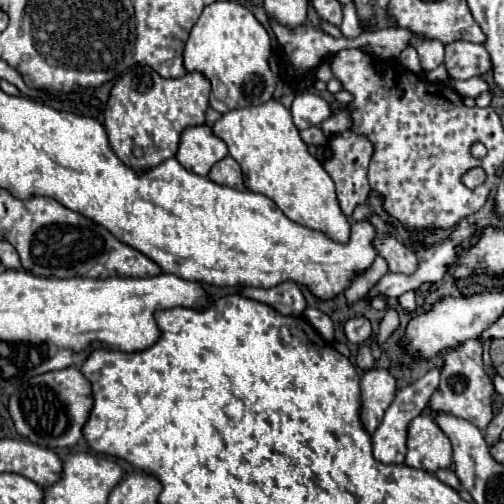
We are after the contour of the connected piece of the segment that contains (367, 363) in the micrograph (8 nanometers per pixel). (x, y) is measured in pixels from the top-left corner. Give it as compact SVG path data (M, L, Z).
M361 345L359 347L359 353L357 353L357 365L367 371L367 369L373 369L373 363L375 363L375 359L371 355L369 345Z

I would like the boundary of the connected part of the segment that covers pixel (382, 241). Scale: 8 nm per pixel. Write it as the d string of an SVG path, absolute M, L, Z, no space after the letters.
M371 217L371 223L377 227L375 249L389 263L389 271L395 271L395 273L415 273L415 269L419 267L417 255L409 247L405 247L401 241L397 241L395 237L389 237L385 221L381 217Z

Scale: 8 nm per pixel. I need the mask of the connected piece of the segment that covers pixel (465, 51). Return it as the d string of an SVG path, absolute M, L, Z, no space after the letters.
M455 41L445 47L445 67L451 79L471 79L491 71L491 57L483 45Z

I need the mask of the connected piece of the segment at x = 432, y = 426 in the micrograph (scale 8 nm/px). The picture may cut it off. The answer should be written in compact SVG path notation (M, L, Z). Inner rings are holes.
M419 415L409 425L405 463L415 469L435 473L453 461L453 449L447 435L429 415Z

